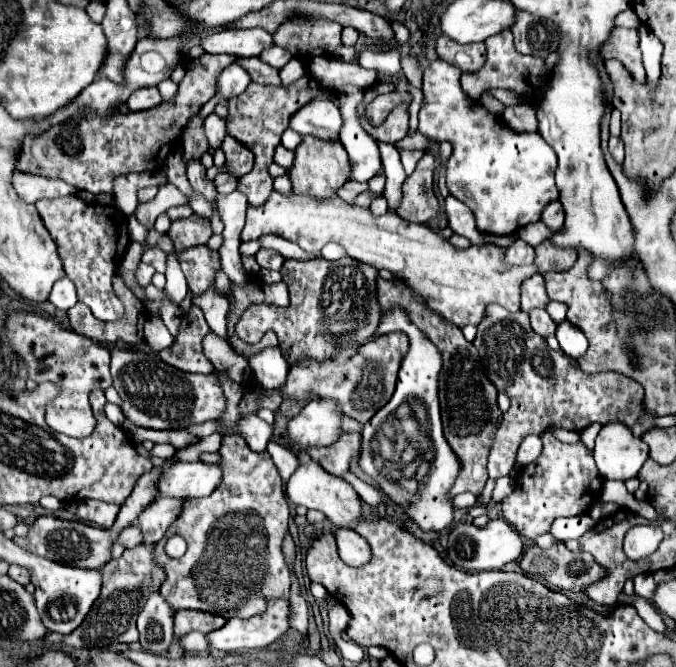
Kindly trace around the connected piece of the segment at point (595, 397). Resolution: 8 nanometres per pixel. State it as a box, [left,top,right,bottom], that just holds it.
[474,304,656,480]

